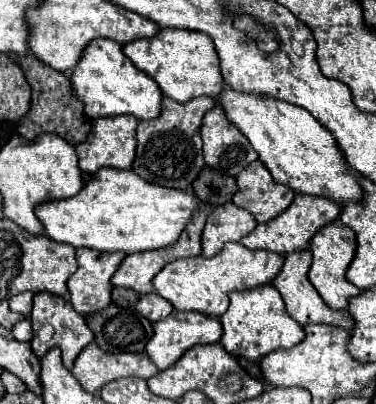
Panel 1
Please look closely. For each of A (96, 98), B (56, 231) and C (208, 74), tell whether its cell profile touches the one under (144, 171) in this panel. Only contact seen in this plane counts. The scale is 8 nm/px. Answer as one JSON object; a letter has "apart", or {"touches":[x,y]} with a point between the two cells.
{"A":{"touches":[157,114]},"B":{"touches":[157,184]},"C":{"touches":[188,99]}}

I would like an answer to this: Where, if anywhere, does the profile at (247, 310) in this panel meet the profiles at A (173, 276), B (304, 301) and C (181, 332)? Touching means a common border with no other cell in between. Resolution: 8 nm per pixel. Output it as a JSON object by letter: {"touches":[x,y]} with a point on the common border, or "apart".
{"A":{"touches":[240,290]},"B":{"touches":[285,306]},"C":{"touches":[221,329]}}

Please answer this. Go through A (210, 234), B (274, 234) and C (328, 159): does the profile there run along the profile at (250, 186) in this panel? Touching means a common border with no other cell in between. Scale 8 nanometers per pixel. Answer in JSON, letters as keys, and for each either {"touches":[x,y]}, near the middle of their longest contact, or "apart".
{"A":{"touches":[246,210]},"B":{"touches":[281,212]},"C":{"touches":[273,176]}}

